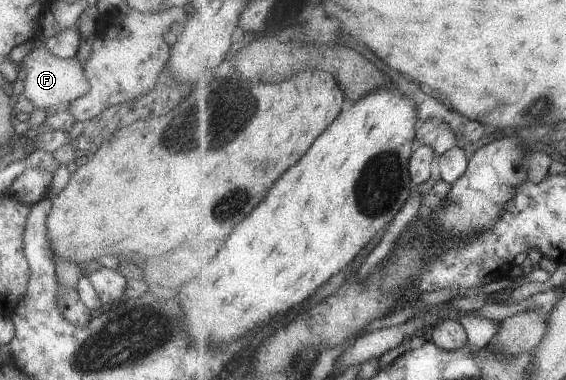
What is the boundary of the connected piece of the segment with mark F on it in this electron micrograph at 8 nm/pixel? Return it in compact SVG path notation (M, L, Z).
M41 45L41 47L33 47L20 63L23 63L23 71L25 71L22 94L33 104L35 110L46 111L46 115L51 115L49 112L51 108L60 104L69 105L71 101L87 95L89 91L87 79L83 77L83 65L79 63L77 57L56 58L44 45Z

